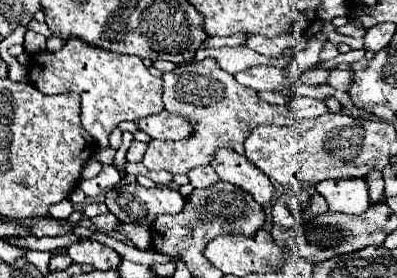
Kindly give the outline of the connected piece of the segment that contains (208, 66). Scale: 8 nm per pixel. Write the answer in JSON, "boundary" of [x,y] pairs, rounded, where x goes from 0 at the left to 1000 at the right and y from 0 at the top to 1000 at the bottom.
{"boundary":[[[509,216],[499,230],[474,230],[438,245],[408,273],[413,288],[413,381],[438,410],[458,410],[489,453],[474,504],[433,511],[378,511],[358,590],[373,612],[418,612],[428,626],[469,626],[494,597],[524,597],[544,540],[579,532],[615,554],[615,504],[655,446],[741,446],[751,417],[720,381],[685,381],[650,353],[650,331],[620,317],[589,288],[584,266],[564,259],[539,216]]]}

